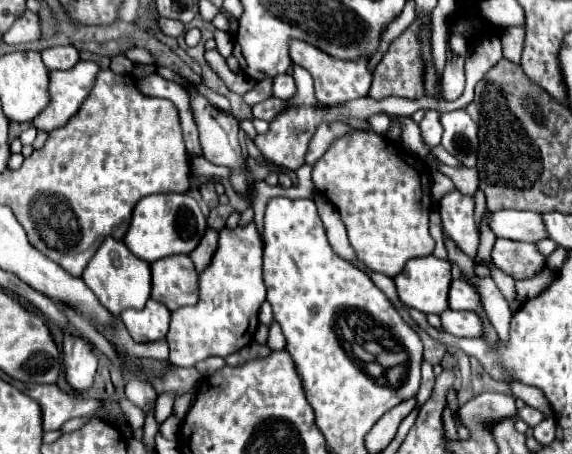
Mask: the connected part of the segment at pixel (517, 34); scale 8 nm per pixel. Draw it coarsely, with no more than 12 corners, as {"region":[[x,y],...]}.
{"region":[[509,27],[501,37],[503,57],[519,63],[523,27]]}

